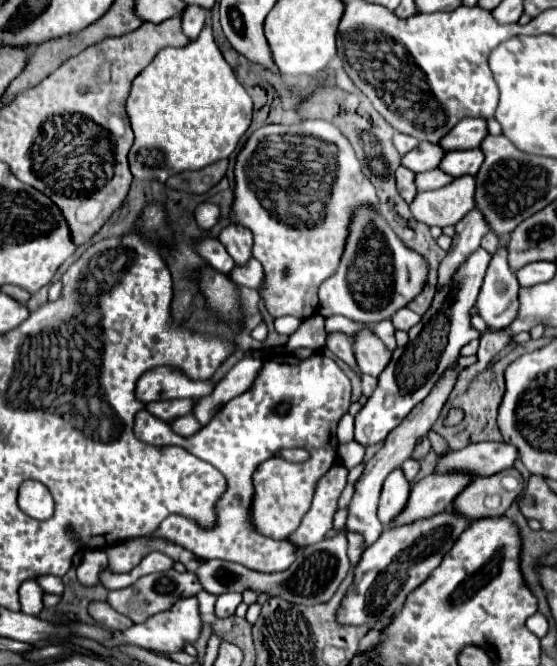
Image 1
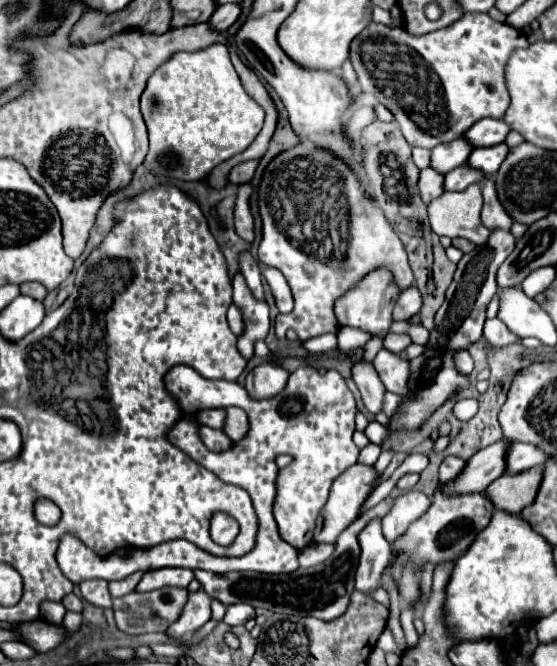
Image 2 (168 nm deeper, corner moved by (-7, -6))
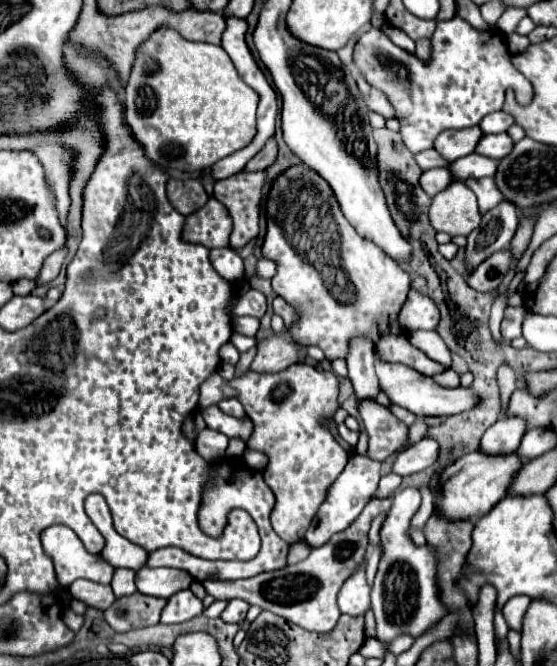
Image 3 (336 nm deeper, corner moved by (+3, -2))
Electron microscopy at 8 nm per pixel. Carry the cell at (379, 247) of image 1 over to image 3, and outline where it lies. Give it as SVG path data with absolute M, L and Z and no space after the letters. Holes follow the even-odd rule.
M353 338L353 342L349 342L347 368L355 396L375 398L379 392L379 382L373 368L373 342L369 342L369 338Z

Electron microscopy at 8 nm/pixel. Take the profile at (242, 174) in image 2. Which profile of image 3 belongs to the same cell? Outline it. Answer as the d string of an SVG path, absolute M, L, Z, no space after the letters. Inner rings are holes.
M271 138L263 150L259 154L255 154L247 164L245 164L245 172L257 172L257 170L265 170L269 164L273 164L277 158L277 144L275 140ZM263 166L263 168L261 168Z

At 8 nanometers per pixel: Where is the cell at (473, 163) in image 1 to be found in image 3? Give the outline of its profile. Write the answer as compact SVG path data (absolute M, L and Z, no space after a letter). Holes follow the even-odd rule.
M503 132L503 134L489 134L483 136L475 148L477 154L493 158L493 160L501 160L503 156L507 156L513 150L513 140Z

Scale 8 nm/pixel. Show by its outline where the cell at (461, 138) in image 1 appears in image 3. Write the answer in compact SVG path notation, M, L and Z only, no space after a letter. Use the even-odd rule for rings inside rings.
M493 112L489 116L485 116L479 122L479 128L483 134L499 134L499 132L507 132L507 128L513 124L513 116L505 114L505 112Z

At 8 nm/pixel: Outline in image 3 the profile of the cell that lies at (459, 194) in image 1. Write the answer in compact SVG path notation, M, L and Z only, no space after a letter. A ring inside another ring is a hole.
M451 182L441 190L429 208L429 222L437 232L469 236L481 222L477 200L465 182Z

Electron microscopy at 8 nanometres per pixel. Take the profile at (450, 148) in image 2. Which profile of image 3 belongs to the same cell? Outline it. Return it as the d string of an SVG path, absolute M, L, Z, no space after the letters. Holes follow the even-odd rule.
M477 126L463 128L463 130L445 130L435 138L433 148L447 160L453 162L457 158L463 158L471 154L481 138L481 130Z

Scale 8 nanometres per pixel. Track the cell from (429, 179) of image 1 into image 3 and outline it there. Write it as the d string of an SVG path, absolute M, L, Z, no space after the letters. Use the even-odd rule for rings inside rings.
M469 154L453 164L449 164L449 172L453 180L467 180L467 178L485 178L493 176L497 170L497 162L479 154Z

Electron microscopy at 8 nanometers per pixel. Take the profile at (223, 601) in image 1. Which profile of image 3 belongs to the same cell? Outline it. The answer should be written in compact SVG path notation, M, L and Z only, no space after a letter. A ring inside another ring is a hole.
M231 600L227 604L227 608L223 610L223 614L221 614L221 620L223 622L235 622L235 624L239 624L239 622L245 620L247 610L249 610L249 604L245 600Z

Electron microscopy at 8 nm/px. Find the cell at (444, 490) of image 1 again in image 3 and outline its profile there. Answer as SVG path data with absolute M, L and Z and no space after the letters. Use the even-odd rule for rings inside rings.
M499 418L481 438L479 450L489 456L513 454L525 434L525 420L521 418Z

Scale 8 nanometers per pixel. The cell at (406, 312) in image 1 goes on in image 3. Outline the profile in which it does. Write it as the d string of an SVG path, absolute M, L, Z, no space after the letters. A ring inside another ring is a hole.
M413 330L407 334L409 342L413 346L417 346L419 350L423 350L429 358L445 364L445 366L451 366L451 352L449 348L445 346L445 342L439 338L437 332L425 332L425 330Z

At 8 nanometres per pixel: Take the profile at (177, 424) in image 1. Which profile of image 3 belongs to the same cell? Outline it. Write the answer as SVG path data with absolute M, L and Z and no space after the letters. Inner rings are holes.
M205 428L197 434L197 440L195 440L195 448L199 452L199 456L207 462L217 462L225 456L225 448L227 448L227 442L229 438L221 432L215 432L211 428Z

